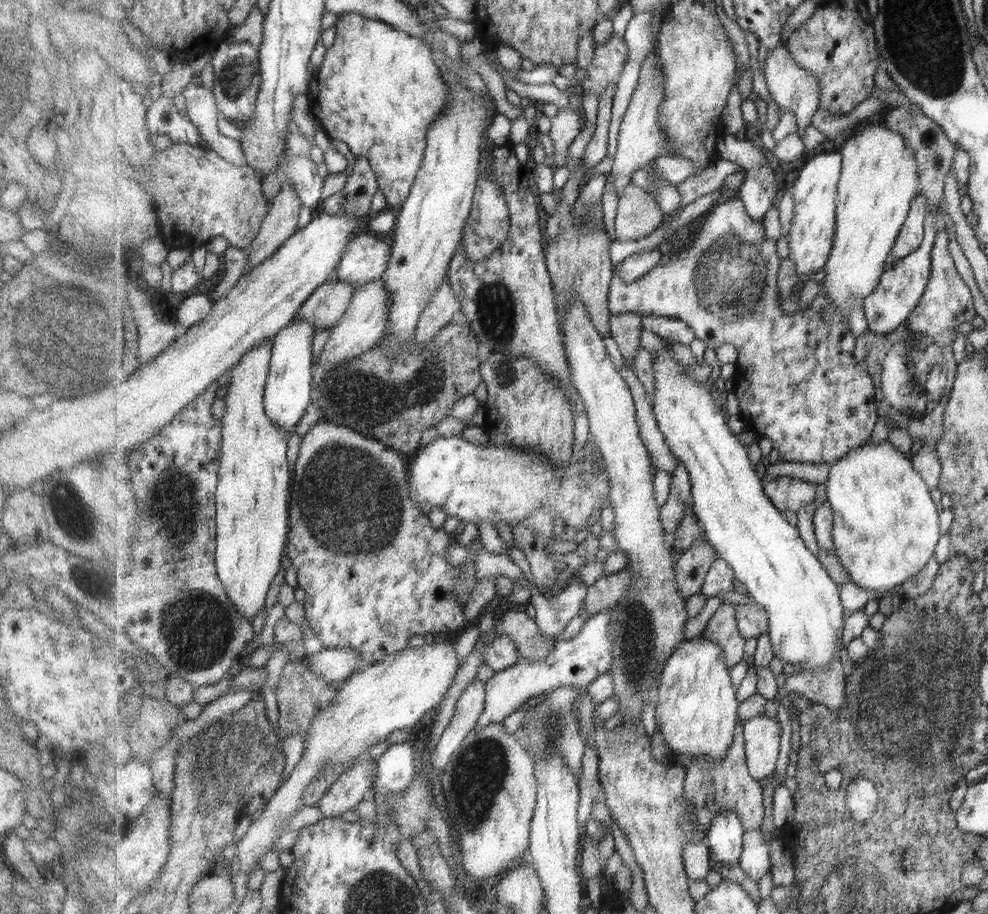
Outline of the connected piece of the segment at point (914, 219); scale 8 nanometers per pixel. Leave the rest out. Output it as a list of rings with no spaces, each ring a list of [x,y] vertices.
[[[919,194],[913,201],[904,228],[901,229],[893,246],[892,258],[905,258],[921,248],[921,242],[925,240],[925,220],[928,218],[928,212],[928,198]]]

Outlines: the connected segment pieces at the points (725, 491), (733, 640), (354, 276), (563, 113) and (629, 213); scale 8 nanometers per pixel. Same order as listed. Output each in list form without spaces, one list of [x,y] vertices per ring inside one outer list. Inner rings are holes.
[[[668,346],[658,351],[657,357],[654,358],[654,368],[656,373],[655,377],[657,378],[657,391],[656,396],[650,399],[650,401],[658,428],[664,436],[664,441],[669,447],[671,454],[673,454],[678,461],[683,461],[687,466],[692,485],[691,501],[693,503],[693,511],[695,511],[698,520],[703,524],[707,539],[717,549],[720,560],[727,560],[731,565],[731,568],[735,571],[737,580],[746,586],[747,593],[751,596],[753,602],[761,604],[761,606],[767,610],[769,614],[768,636],[770,637],[774,656],[783,658],[783,660],[789,664],[801,664],[805,671],[823,670],[823,668],[829,668],[830,665],[838,664],[840,660],[838,660],[837,656],[844,659],[846,648],[841,639],[843,638],[843,632],[845,632],[844,622],[846,620],[846,610],[845,607],[843,607],[843,601],[841,601],[841,585],[837,584],[837,582],[831,578],[831,574],[827,572],[827,568],[819,562],[819,556],[815,556],[815,554],[805,546],[805,540],[802,540],[801,536],[799,536],[797,527],[793,526],[793,523],[787,522],[785,512],[765,493],[765,482],[761,480],[761,476],[755,471],[753,462],[749,460],[749,454],[747,454],[748,446],[745,446],[745,444],[737,438],[737,435],[729,430],[729,426],[727,426],[729,416],[721,411],[720,407],[717,407],[715,399],[712,398],[712,392],[705,387],[704,383],[696,382],[696,379],[691,379],[688,376],[688,373],[684,370],[685,367],[681,366],[681,364],[673,358],[673,354]]]
[[[722,603],[701,634],[703,638],[709,638],[723,648],[729,667],[739,664],[741,660],[746,658],[745,649],[748,639],[741,634],[737,625],[736,612],[737,606],[735,603]]]
[[[373,232],[357,235],[345,247],[341,264],[337,270],[339,281],[351,282],[355,286],[381,280],[389,269],[393,246],[390,237]]]
[[[567,108],[567,110],[560,109],[559,114],[556,114],[555,118],[551,119],[551,129],[548,136],[552,139],[555,146],[554,170],[561,168],[561,166],[566,166],[568,163],[569,148],[571,148],[571,144],[575,142],[577,134],[581,130],[581,116],[571,108]]]
[[[629,182],[629,186],[619,196],[615,236],[621,241],[639,240],[657,230],[664,215],[653,194]]]

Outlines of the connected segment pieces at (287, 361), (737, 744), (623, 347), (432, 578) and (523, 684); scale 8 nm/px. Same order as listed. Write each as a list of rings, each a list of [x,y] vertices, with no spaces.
[[[295,320],[272,340],[272,362],[264,392],[264,406],[269,419],[287,430],[290,435],[295,433],[296,426],[301,423],[305,414],[308,414],[309,406],[313,404],[313,368],[316,355],[313,355],[312,343],[319,331],[313,322]]]
[[[740,718],[737,726],[739,728],[736,729],[736,736],[727,758],[723,758],[721,762],[713,762],[707,758],[695,758],[688,766],[685,798],[689,802],[693,802],[693,806],[696,806],[696,810],[692,813],[696,830],[705,834],[711,829],[713,820],[720,813],[726,811],[735,812],[748,832],[762,829],[765,821],[764,786],[750,773],[748,767],[746,738],[744,736],[745,720]]]
[[[627,312],[613,315],[610,321],[613,338],[624,359],[624,364],[633,371],[634,361],[641,349],[641,334],[644,331],[642,314],[639,312]]]
[[[320,420],[320,423],[313,425],[311,431],[302,439],[296,474],[293,478],[293,500],[290,506],[290,518],[293,520],[291,520],[286,552],[288,564],[293,565],[297,572],[297,586],[307,610],[306,618],[315,636],[322,643],[322,648],[357,650],[367,664],[383,662],[389,655],[408,649],[414,636],[427,634],[427,632],[436,634],[463,629],[467,620],[464,608],[454,596],[457,583],[461,583],[461,565],[455,566],[453,562],[449,562],[449,545],[453,544],[453,539],[457,539],[458,534],[433,526],[432,519],[417,506],[408,480],[409,466],[410,460],[405,461],[401,458],[401,454],[392,446],[387,446],[376,438],[367,438],[349,426]]]
[[[613,610],[599,612],[589,619],[577,638],[559,639],[545,659],[528,659],[521,657],[509,669],[497,671],[487,684],[487,701],[485,709],[477,721],[476,728],[485,728],[489,724],[503,722],[507,716],[517,712],[527,700],[552,692],[561,687],[580,687],[586,689],[601,675],[609,673],[615,662],[615,646],[611,642]]]

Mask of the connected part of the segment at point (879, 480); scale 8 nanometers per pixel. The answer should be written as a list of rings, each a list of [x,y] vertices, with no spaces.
[[[889,440],[885,442],[865,442],[863,446],[857,446],[849,451],[843,458],[840,458],[834,463],[831,470],[829,481],[825,483],[827,490],[827,501],[831,501],[831,506],[834,512],[834,525],[833,525],[833,542],[835,542],[835,552],[833,552],[839,559],[840,564],[845,568],[846,572],[850,575],[850,579],[859,584],[865,590],[877,592],[878,594],[891,595],[898,594],[899,588],[911,578],[919,574],[929,560],[935,554],[937,542],[941,538],[939,532],[939,506],[932,497],[932,489],[925,483],[922,475],[913,467],[912,459],[909,459],[907,454],[901,453],[898,449],[893,448]]]

